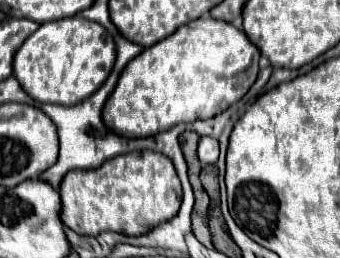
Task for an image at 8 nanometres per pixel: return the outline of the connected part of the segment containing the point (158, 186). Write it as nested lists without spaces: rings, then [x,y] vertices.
[[[132,152],[116,156],[104,162],[94,170],[72,170],[60,182],[60,220],[64,226],[82,236],[96,236],[100,232],[120,232],[126,236],[140,236],[160,222],[166,222],[176,216],[182,202],[182,186],[176,176],[174,164],[170,158],[164,158],[158,152]]]

